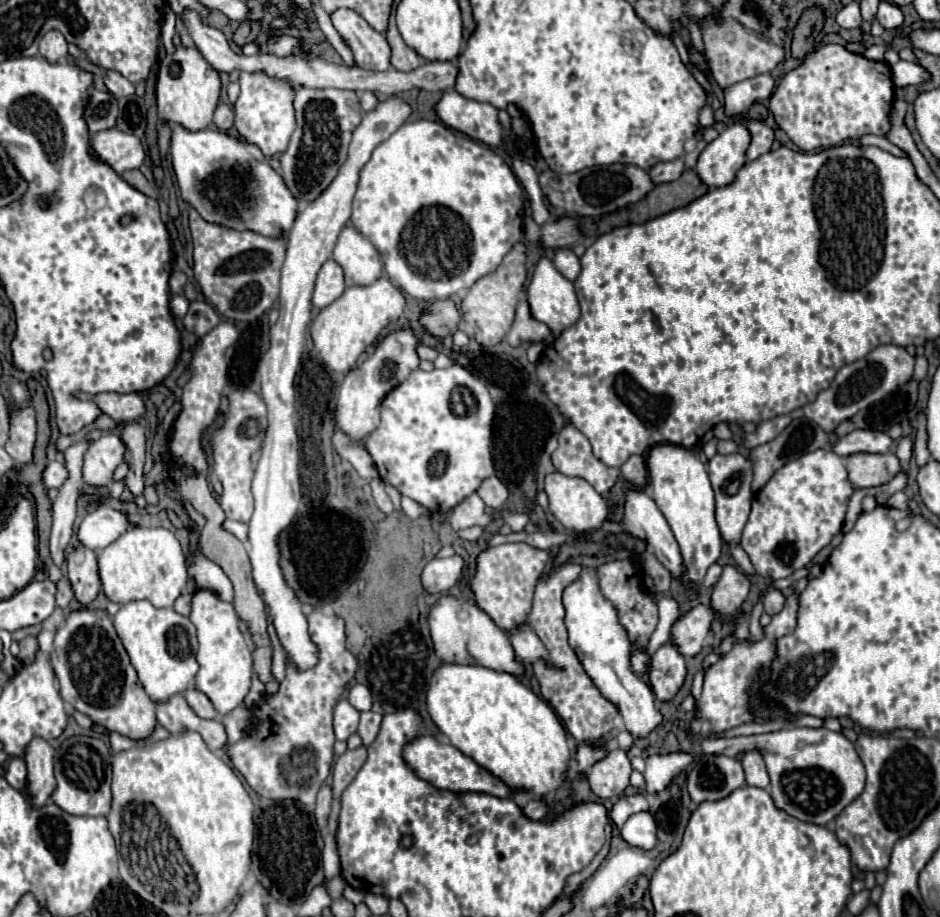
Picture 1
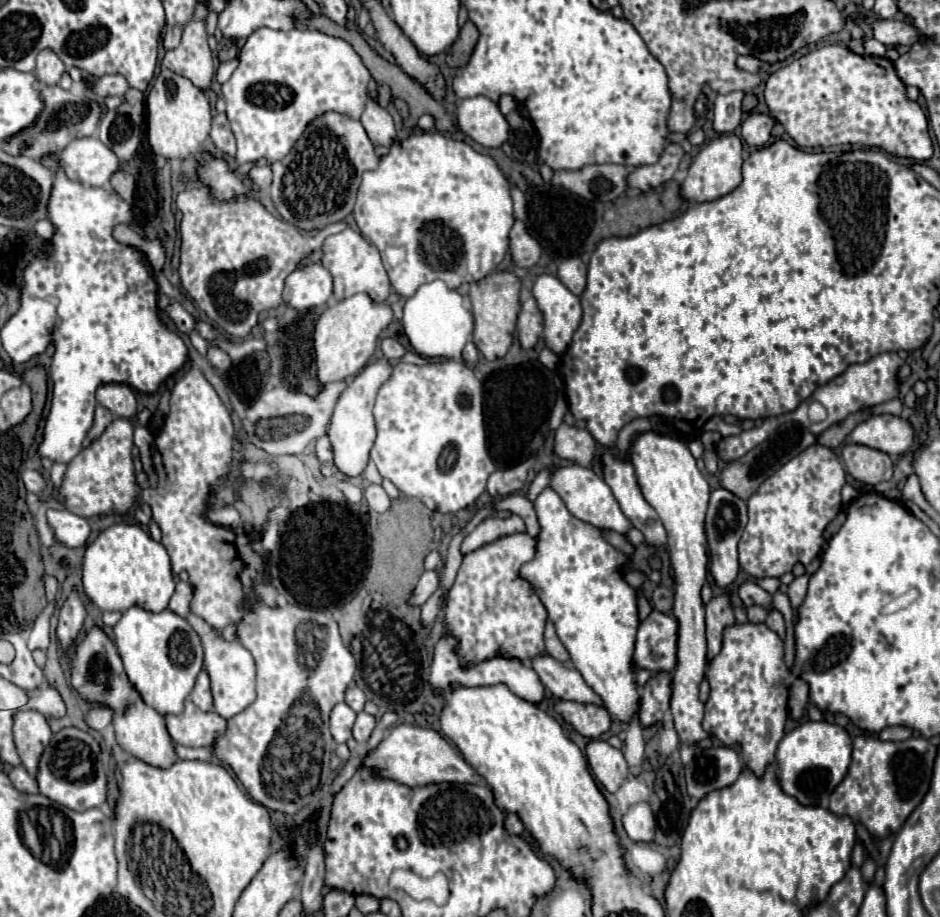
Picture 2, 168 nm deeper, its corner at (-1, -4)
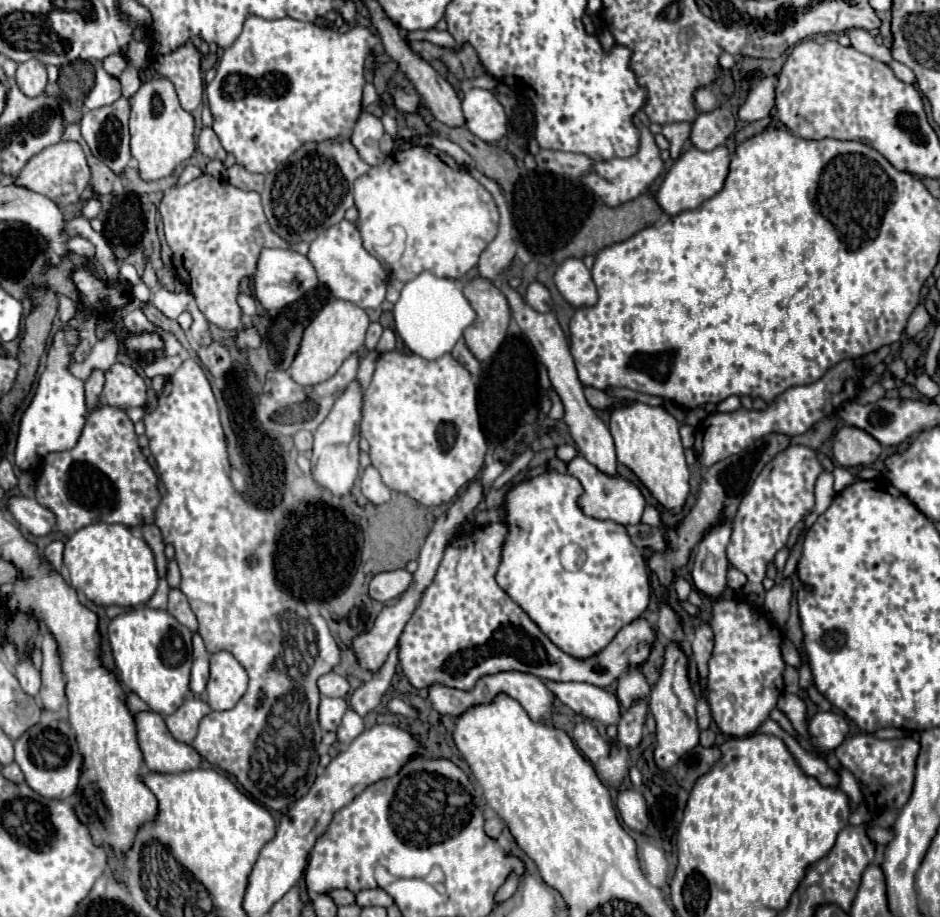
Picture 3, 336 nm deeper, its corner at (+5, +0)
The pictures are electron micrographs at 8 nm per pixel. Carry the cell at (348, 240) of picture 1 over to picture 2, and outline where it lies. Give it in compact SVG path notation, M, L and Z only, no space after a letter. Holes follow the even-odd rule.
M344 229L336 235L326 237L322 245L322 265L330 271L334 281L334 299L342 301L354 293L366 293L374 303L384 303L392 293L386 269L382 267L378 249L366 241L358 231Z

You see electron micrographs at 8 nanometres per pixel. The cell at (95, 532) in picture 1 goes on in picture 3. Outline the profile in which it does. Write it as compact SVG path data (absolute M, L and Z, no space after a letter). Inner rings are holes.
M8 497L8 507L18 525L36 537L44 537L56 529L56 515L36 499Z

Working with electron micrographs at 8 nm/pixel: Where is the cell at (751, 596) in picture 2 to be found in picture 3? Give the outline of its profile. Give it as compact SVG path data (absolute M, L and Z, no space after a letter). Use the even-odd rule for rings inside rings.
M730 567L730 569L728 569L728 587L734 589L734 591L738 591L738 589L742 589L744 585L746 585L746 575L740 573L738 569Z

